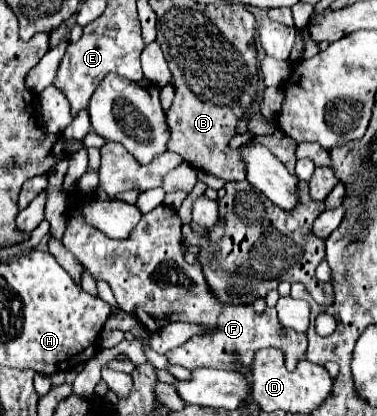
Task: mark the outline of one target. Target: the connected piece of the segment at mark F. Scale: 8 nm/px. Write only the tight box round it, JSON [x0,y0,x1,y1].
[63,196,307,370]

